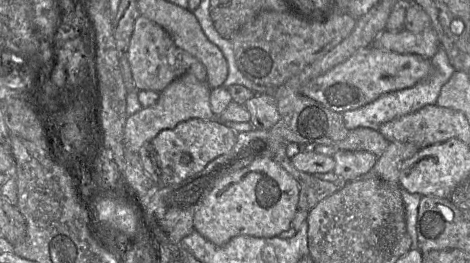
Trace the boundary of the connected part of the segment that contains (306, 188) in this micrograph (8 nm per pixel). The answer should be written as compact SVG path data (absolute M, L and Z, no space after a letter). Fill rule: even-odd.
M282 144L273 159L290 174L299 185L298 209L309 212L321 200L338 191L334 182L324 181L313 174L297 170L286 154L286 144Z

